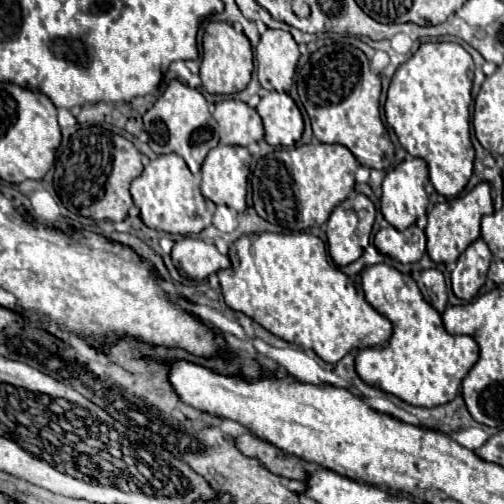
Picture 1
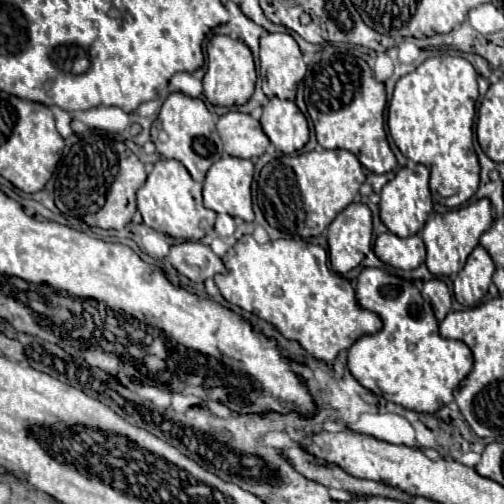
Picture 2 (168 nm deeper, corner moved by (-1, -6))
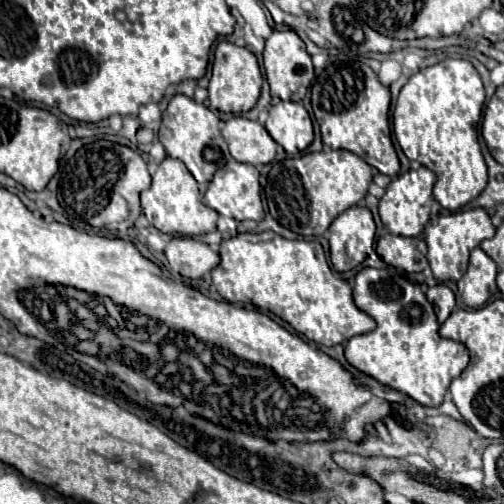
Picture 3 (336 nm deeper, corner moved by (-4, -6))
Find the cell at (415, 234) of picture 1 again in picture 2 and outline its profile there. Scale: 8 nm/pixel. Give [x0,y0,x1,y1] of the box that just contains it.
[374,232,426,270]

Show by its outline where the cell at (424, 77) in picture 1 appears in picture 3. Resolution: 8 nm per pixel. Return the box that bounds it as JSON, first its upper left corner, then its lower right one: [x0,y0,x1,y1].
[393,58,487,212]

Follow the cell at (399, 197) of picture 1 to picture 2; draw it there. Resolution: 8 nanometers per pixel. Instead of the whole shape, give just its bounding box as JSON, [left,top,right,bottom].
[380,164,432,238]

